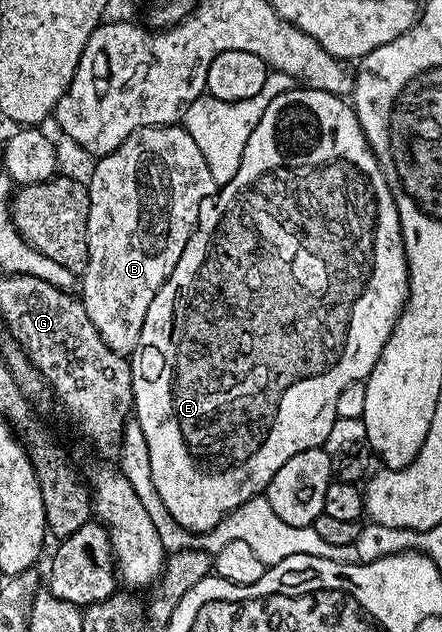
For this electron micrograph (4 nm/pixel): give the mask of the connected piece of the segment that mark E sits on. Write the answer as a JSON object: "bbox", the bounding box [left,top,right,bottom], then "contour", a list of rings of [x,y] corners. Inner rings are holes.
{"bbox":[128,88,410,535],"contour":[[[286,88],[283,89],[280,96],[270,99],[268,108],[262,109],[260,124],[256,124],[252,136],[248,136],[248,144],[244,144],[244,156],[240,160],[240,168],[236,168],[236,176],[232,176],[232,180],[228,184],[224,184],[214,197],[206,198],[200,204],[198,225],[194,227],[192,236],[184,248],[172,276],[168,276],[168,280],[162,285],[160,292],[156,292],[156,300],[152,300],[152,304],[148,308],[148,316],[144,316],[144,328],[140,332],[140,340],[136,344],[133,354],[128,358],[132,376],[132,396],[134,397],[132,414],[135,419],[138,417],[137,433],[142,434],[146,441],[146,455],[152,468],[152,484],[174,523],[191,535],[205,534],[206,531],[216,528],[228,516],[230,510],[240,508],[249,498],[261,495],[272,480],[272,476],[276,476],[276,472],[280,472],[280,468],[284,468],[284,464],[288,464],[288,460],[292,460],[292,456],[305,450],[317,450],[324,446],[325,441],[328,440],[328,434],[332,431],[333,422],[339,418],[336,412],[336,400],[340,400],[340,392],[344,392],[344,388],[348,388],[348,384],[365,382],[366,377],[372,372],[376,360],[380,360],[380,352],[384,352],[384,344],[388,344],[398,323],[398,318],[406,309],[406,297],[410,287],[410,269],[406,263],[406,245],[402,239],[400,216],[394,194],[390,191],[390,181],[387,180],[364,132],[358,129],[358,117],[354,115],[353,105],[345,97],[338,97],[326,91],[301,89],[289,90]]]}

